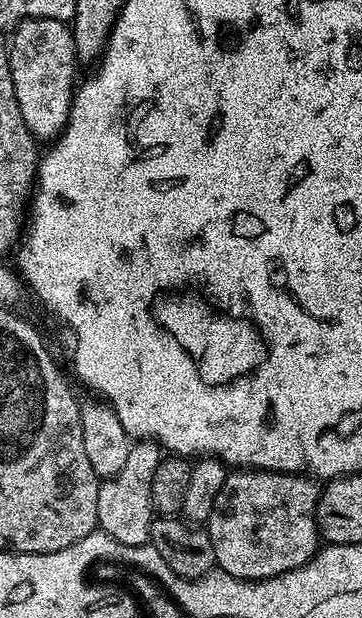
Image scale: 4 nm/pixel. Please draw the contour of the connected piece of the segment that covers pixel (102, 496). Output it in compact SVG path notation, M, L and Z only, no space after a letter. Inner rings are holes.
M139 439L131 443L128 459L124 461L120 474L99 483L96 498L98 528L107 532L116 542L124 546L140 546L149 541L150 524L156 517L152 506L152 477L163 458L163 449L153 439Z

